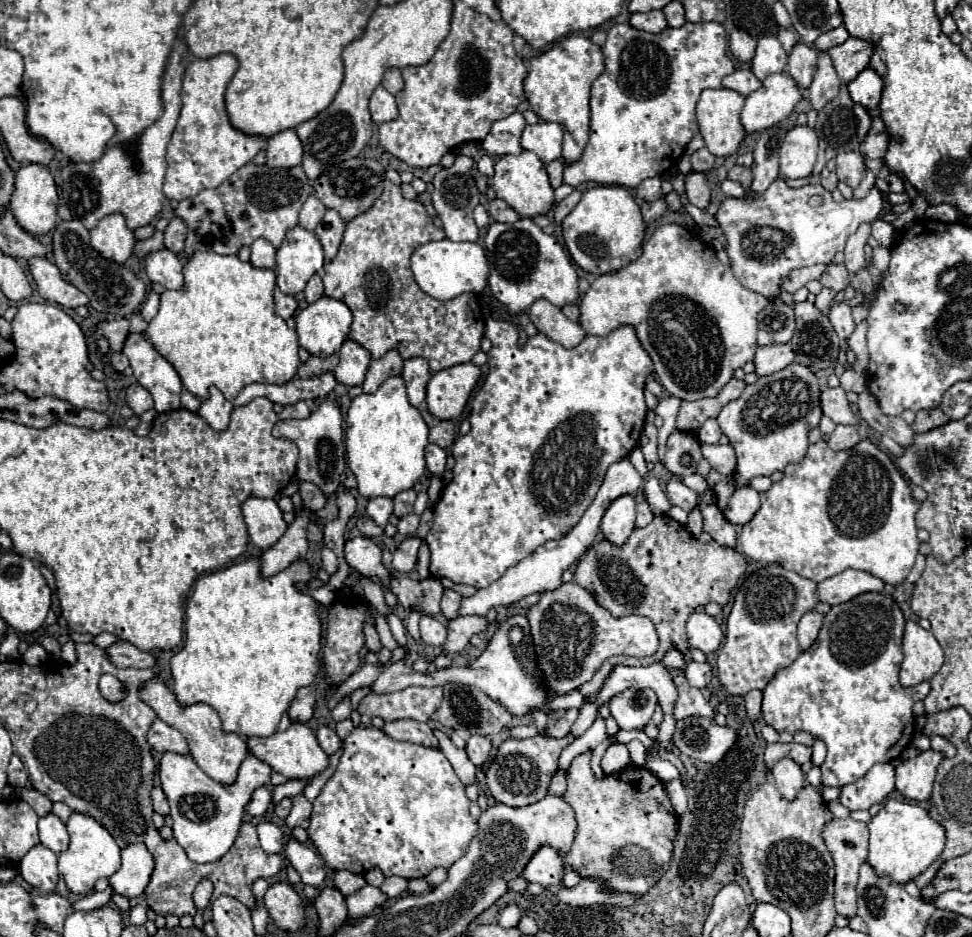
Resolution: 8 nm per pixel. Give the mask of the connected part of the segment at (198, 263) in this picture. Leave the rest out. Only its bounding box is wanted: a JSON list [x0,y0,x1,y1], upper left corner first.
[146,251,300,401]

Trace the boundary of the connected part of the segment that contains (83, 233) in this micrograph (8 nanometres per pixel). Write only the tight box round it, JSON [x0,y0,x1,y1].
[52,219,146,317]

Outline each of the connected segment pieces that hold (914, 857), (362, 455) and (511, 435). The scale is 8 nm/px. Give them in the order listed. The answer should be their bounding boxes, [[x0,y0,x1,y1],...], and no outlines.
[[868,799,944,883],[346,377,428,497],[426,317,654,589]]

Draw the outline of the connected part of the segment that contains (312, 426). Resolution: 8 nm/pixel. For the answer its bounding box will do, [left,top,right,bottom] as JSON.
[274,399,346,497]

